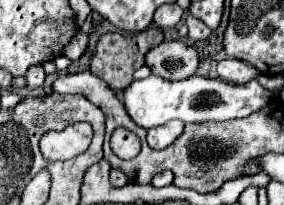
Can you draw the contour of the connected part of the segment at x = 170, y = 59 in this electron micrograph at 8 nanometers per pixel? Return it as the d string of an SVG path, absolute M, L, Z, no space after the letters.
M162 41L146 53L146 65L166 81L188 79L198 69L198 53L182 41Z

